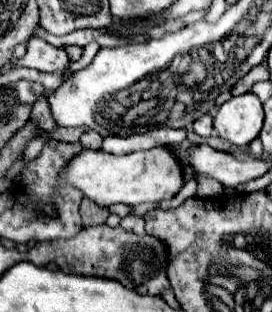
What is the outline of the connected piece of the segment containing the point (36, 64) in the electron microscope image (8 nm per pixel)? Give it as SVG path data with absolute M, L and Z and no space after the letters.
M30 37L28 51L18 61L18 65L22 65L22 67L30 67L30 69L44 71L44 73L62 71L68 67L68 63L70 63L70 59L62 47L54 47L40 37Z

